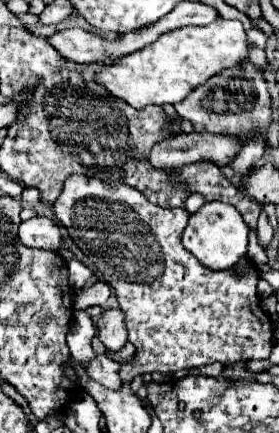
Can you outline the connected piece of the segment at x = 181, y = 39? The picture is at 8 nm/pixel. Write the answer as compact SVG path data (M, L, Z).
M216 18L216 22L208 26L188 26L166 32L148 48L112 60L108 70L100 70L100 74L96 74L96 82L136 110L148 104L176 104L182 102L200 82L246 60L248 50L242 24L238 20Z

